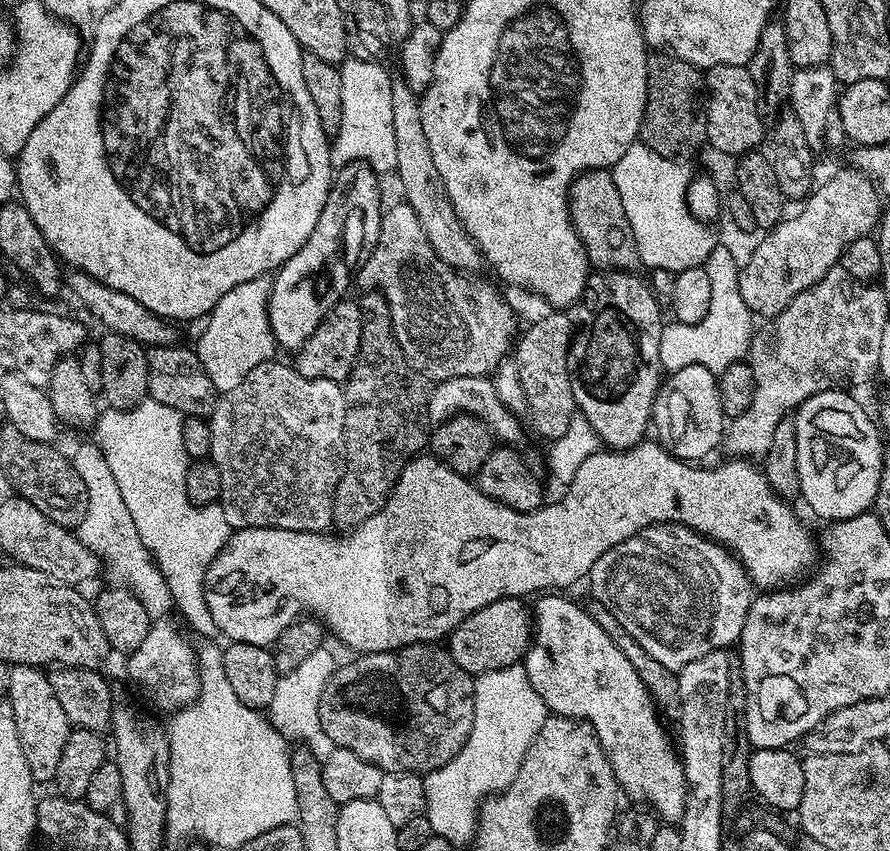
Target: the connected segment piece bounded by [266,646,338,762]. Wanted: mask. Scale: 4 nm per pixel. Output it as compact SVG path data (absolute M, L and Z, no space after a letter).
M327 647L314 650L295 670L283 673L274 686L274 698L266 709L268 721L273 724L281 734L300 732L305 745L312 749L312 753L323 762L325 758L337 747L332 739L322 730L322 721L318 718L318 702L322 698L322 690L326 682L336 673L338 660L335 660Z

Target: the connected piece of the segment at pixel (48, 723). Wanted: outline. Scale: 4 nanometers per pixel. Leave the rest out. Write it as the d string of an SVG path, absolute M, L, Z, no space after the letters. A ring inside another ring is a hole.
M13 664L7 669L7 672L6 698L14 710L14 726L18 726L18 738L22 738L22 754L26 754L26 763L30 766L33 781L55 781L58 762L62 758L66 738L74 731L73 725L69 724L66 718L66 710L62 710L62 702L58 702L58 694L54 694L54 686L50 686L47 675L39 667L31 664Z

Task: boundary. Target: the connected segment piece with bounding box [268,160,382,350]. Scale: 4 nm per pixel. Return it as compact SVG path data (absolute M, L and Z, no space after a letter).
M363 160L343 165L328 192L326 206L322 206L322 218L318 218L314 234L275 273L276 281L271 281L268 293L268 321L281 349L298 350L307 342L328 311L345 299L344 291L354 284L354 277L370 258L378 242L382 215L376 172L373 165Z

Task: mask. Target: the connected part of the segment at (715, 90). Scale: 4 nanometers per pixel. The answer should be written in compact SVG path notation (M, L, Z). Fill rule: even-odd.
M715 64L707 69L704 87L707 147L717 148L731 158L739 158L745 152L759 149L766 140L766 120L759 110L758 94L749 69L745 66Z

